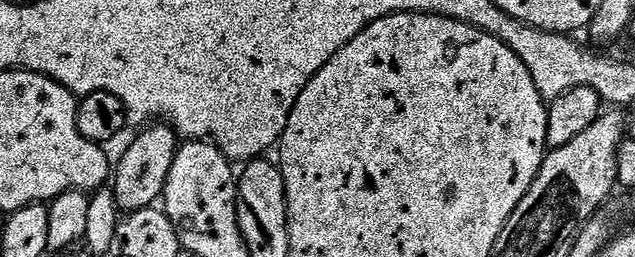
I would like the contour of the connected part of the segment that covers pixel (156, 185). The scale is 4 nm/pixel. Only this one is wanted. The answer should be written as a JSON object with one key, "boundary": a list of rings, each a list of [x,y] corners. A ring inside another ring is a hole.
{"boundary":[[[157,121],[145,126],[140,135],[124,151],[120,164],[114,167],[114,190],[116,204],[121,212],[141,211],[161,202],[166,189],[166,177],[170,177],[170,169],[174,165],[178,136],[167,123]]]}

